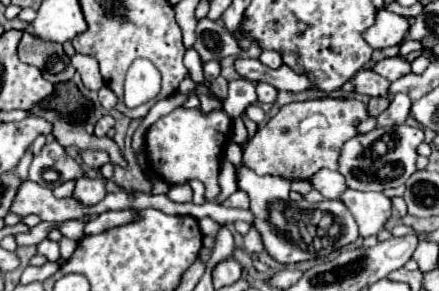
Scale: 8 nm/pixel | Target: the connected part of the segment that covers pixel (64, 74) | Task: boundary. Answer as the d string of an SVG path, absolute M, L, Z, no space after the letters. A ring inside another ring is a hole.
M23 31L19 41L19 59L23 63L35 65L47 81L65 83L71 81L75 75L75 67L71 65L69 57L65 55L61 43L55 41L43 41L33 37L31 33Z

